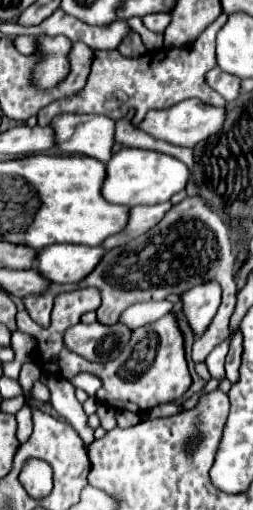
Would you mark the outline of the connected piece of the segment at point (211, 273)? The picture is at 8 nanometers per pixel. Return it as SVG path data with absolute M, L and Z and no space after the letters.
M185 198L183 202L175 204L167 216L151 228L147 234L127 242L125 246L109 250L101 264L79 284L57 284L51 283L51 288L45 294L39 296L27 296L23 298L27 312L31 318L47 326L51 308L55 298L61 292L73 292L81 288L97 288L101 292L101 306L97 310L97 320L101 324L115 324L125 308L149 302L149 300L165 300L169 294L185 294L195 284L203 282L217 282L223 288L223 302L217 310L217 316L213 318L207 332L195 340L193 344L193 362L205 362L209 352L225 342L229 338L229 318L235 310L237 302L237 286L235 286L235 254L229 240L229 228L223 224L221 216L213 212L201 198Z

